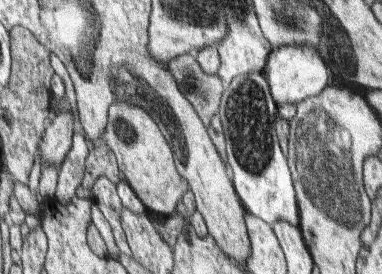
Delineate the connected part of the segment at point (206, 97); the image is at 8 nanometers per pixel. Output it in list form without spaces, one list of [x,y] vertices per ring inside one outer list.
[[[190,53],[174,58],[166,66],[174,74],[181,91],[191,101],[197,115],[205,121],[205,127],[209,127],[218,112],[220,99],[226,88],[222,79],[216,74],[204,73],[200,63]]]

